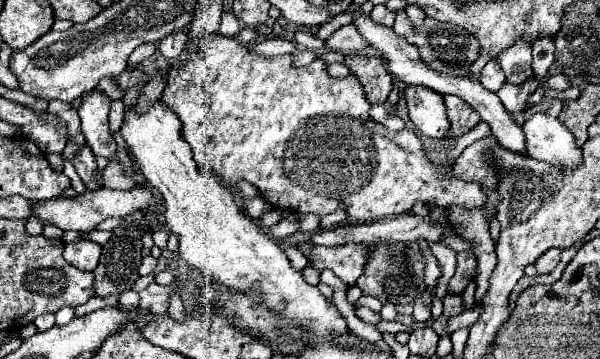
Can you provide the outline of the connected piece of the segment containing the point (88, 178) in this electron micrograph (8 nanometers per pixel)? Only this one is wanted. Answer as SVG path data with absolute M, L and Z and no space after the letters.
M84 143L84 145L86 145L86 147L82 147L82 149L74 155L72 165L76 167L76 171L78 171L78 175L82 177L82 181L86 183L86 187L88 187L90 191L94 191L94 189L100 187L100 185L94 181L94 177L92 177L92 171L96 169L96 159L94 159L88 143Z

